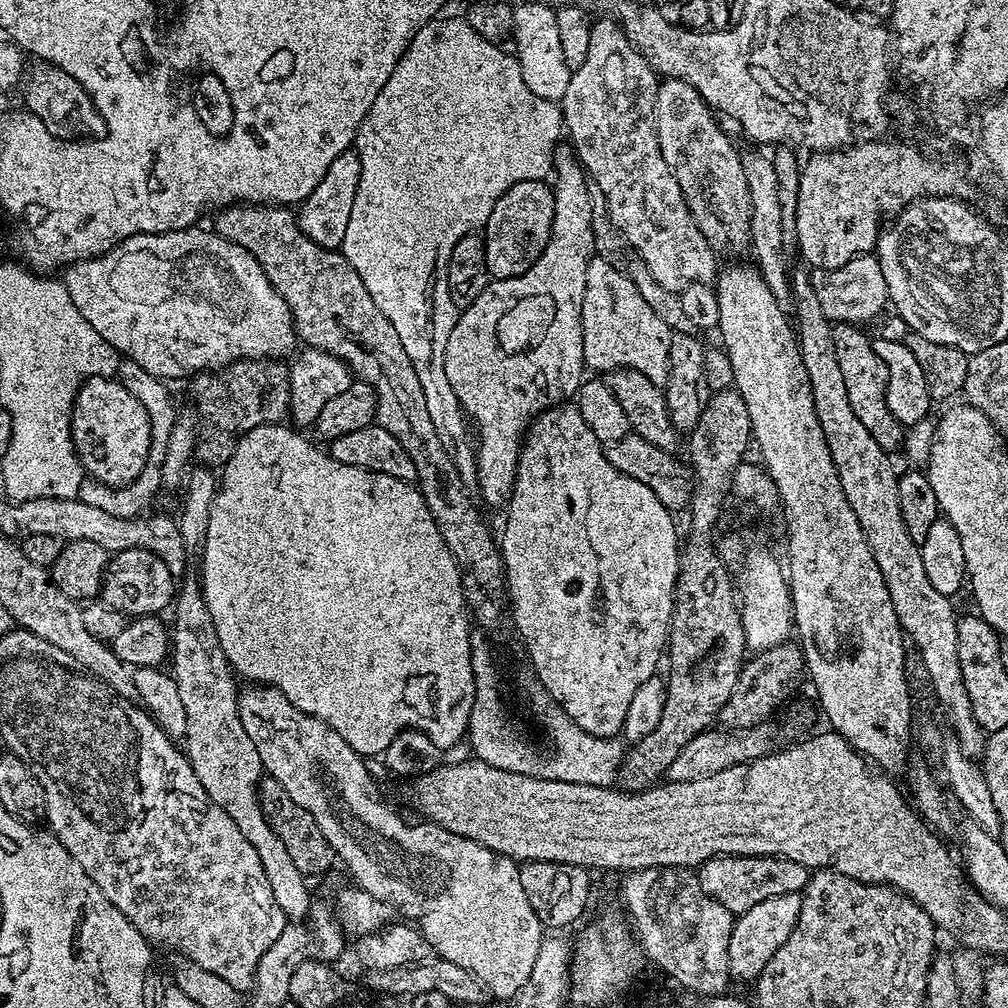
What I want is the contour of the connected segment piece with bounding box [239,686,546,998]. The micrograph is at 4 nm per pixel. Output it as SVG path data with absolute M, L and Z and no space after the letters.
M244 686L239 689L240 714L242 725L245 726L246 732L250 734L250 738L254 740L258 752L261 754L263 762L263 771L268 776L272 775L278 783L284 787L289 798L297 805L297 809L303 810L311 814L316 819L317 826L324 831L324 837L335 842L342 849L342 860L352 867L352 872L357 876L359 883L366 886L367 891L379 900L385 901L392 905L393 909L405 912L407 919L414 922L415 927L419 929L421 935L428 940L431 951L435 953L439 959L449 960L450 962L458 962L458 966L462 966L473 972L486 985L487 991L492 992L496 996L508 996L507 998L515 998L522 988L526 986L526 982L530 978L530 970L534 970L534 958L538 958L538 950L540 942L544 939L546 932L540 923L538 914L534 910L534 906L530 906L530 898L526 896L526 890L522 888L522 878L520 877L520 864L513 860L510 856L503 856L500 852L482 846L476 840L471 840L465 836L451 832L446 828L441 828L435 822L424 822L428 824L411 824L408 820L403 820L390 805L384 801L384 796L380 793L380 788L376 785L374 777L368 773L365 757L355 752L351 746L336 733L324 720L319 720L316 716L306 714L298 708L290 700L286 698L286 694L282 694L276 688L267 686Z

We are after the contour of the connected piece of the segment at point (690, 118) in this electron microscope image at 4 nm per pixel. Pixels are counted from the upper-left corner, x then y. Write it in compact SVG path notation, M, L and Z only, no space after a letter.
M664 78L656 90L656 133L662 158L678 178L686 206L713 252L740 252L749 247L752 203L742 152L720 129L717 113L685 80Z

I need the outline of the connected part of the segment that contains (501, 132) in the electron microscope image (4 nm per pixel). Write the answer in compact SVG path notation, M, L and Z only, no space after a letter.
M433 18L426 26L422 26L422 30L418 30L418 34L414 34L408 49L400 57L398 66L394 66L394 74L390 74L390 78L386 78L386 86L382 86L378 98L374 98L374 106L370 106L366 118L360 124L360 132L356 135L355 142L355 147L360 148L360 169L358 169L360 184L356 187L354 210L350 210L350 223L346 226L346 238L342 245L342 251L350 262L350 266L354 266L358 278L362 278L370 298L374 298L374 306L378 306L378 310L382 310L382 314L386 314L390 326L394 326L394 330L398 330L398 338L402 338L402 346L406 346L406 354L410 354L410 362L414 362L418 382L422 382L422 391L426 394L426 406L430 406L430 414L434 417L436 425L442 429L442 435L446 438L446 442L450 446L454 446L452 457L458 470L465 480L472 482L476 478L476 454L473 447L470 444L468 446L468 432L464 429L466 413L461 408L460 400L454 394L454 386L450 386L450 378L446 378L446 370L444 369L446 342L450 338L450 330L454 330L458 315L458 309L455 302L452 301L448 285L450 258L454 246L463 236L479 233L483 229L484 224L490 218L490 210L494 210L494 202L498 202L498 198L502 198L502 194L506 194L506 190L510 190L510 186L527 180L547 181L553 175L552 135L558 130L561 131L562 120L559 115L552 116L553 105L549 101L532 95L532 91L524 86L524 79L519 74L496 76L496 68L492 65L490 53L460 52L460 47L471 46L473 37L471 35L464 36L466 24L463 19L444 19Z

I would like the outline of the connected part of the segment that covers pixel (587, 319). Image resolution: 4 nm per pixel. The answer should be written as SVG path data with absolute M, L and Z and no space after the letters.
M600 254L593 255L590 266L586 270L586 286L584 287L584 297L582 298L582 310L580 311L580 325L582 326L582 334L584 335L584 362L589 369L601 368L604 374L607 374L618 368L633 368L638 370L642 374L646 374L646 378L650 378L650 382L664 386L668 383L668 370L669 362L668 355L670 354L670 342L674 332L669 328L666 322L662 322L662 318L658 318L658 314L654 311L646 302L643 292L637 288L636 283L633 282L631 276L625 274L623 271L620 272L611 264L608 260L603 260Z

